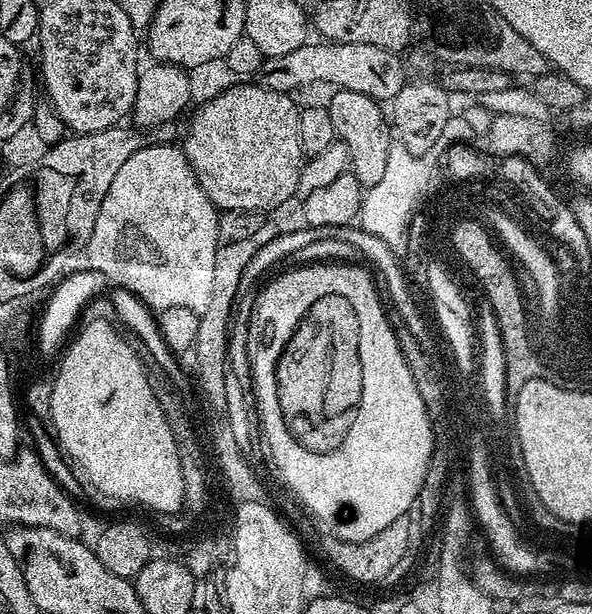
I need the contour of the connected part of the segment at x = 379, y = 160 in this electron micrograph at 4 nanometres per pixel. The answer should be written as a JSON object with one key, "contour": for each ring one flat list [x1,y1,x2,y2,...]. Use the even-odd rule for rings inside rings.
{"contour":[[337,89,334,94,336,95,332,99,327,99,326,105,337,139,346,144,346,152,350,152,354,176,358,176,358,184,362,188,378,184,378,180,382,180,382,175,386,173,390,148,394,144,394,134,390,129,385,107,362,92]]}

